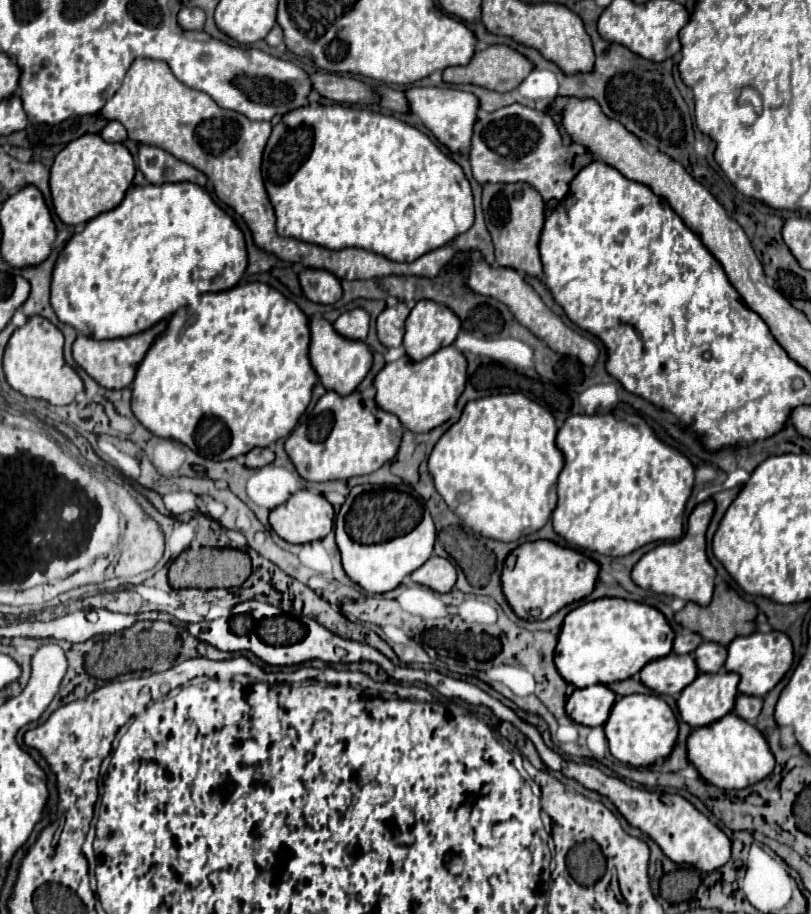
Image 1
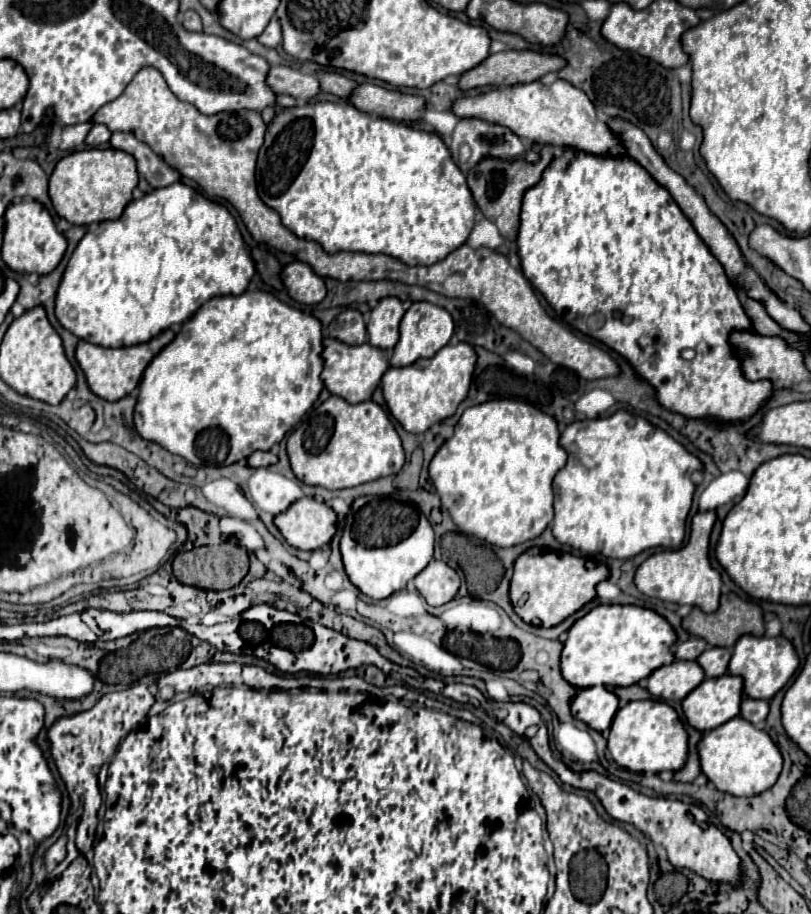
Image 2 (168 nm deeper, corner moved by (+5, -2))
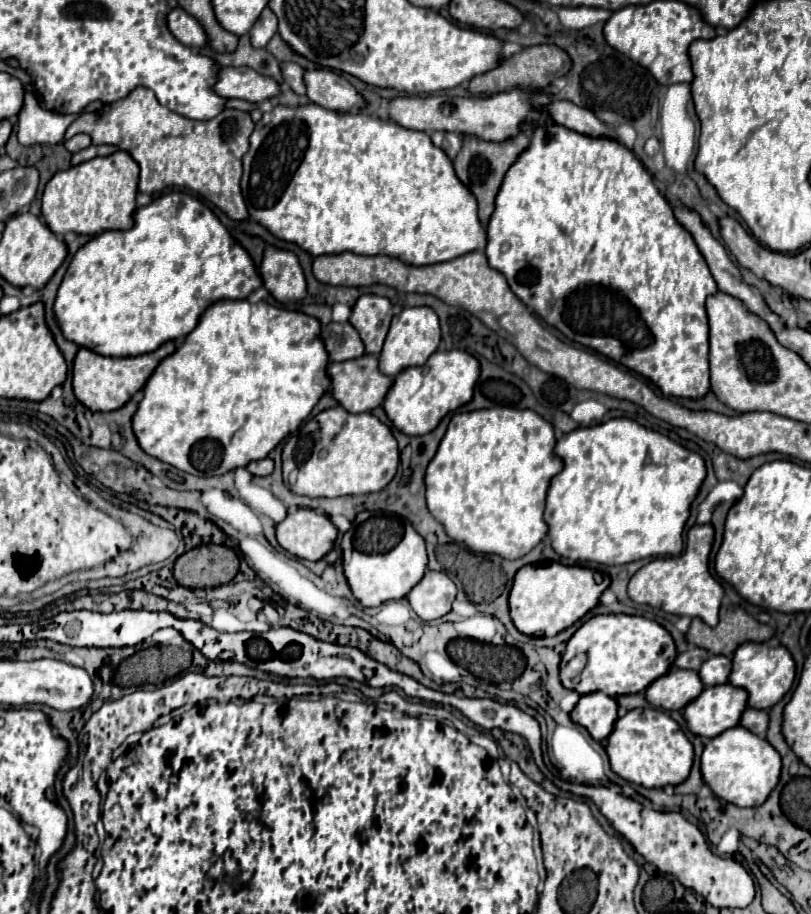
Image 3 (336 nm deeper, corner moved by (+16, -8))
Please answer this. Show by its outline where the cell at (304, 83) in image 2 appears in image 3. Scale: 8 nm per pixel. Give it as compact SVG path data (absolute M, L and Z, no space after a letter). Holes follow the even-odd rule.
M220 67L212 89L224 99L236 97L250 103L260 103L280 93L274 79L260 75L250 67Z

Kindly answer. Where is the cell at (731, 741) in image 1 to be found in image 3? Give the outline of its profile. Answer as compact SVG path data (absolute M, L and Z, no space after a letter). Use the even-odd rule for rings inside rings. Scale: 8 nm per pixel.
M742 725L732 727L718 737L710 739L702 753L702 777L710 785L716 797L738 805L738 807L758 807L762 805L772 789L778 785L782 771L780 753L762 737L750 733Z

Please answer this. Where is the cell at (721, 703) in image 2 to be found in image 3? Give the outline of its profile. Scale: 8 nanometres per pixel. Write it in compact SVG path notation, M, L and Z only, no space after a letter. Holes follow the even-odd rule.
M730 683L706 687L692 703L686 705L684 717L688 729L700 737L716 737L726 729L740 723L744 709L748 707L748 691L732 687Z

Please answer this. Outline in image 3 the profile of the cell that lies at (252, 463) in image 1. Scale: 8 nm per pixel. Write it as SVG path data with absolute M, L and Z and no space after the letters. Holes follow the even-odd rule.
M270 457L266 459L260 459L260 461L252 461L248 467L246 467L252 475L258 475L258 477L266 477L274 471L274 461Z

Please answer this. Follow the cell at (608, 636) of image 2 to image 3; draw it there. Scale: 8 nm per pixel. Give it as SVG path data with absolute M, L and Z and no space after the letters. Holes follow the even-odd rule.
M596 615L588 619L568 641L560 663L560 681L580 695L602 691L610 697L644 691L658 677L666 675L676 659L672 635L646 617L636 615Z

